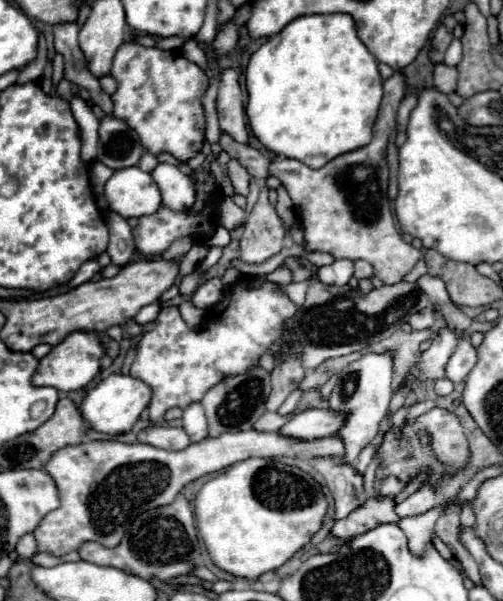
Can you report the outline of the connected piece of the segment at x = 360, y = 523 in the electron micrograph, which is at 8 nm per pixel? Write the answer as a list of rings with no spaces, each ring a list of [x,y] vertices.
[[[376,478],[373,494],[368,496],[369,502],[357,510],[353,510],[347,518],[335,522],[335,526],[331,528],[333,538],[347,540],[347,538],[361,536],[363,532],[369,532],[371,528],[377,528],[381,524],[397,524],[399,522],[399,516],[393,510],[393,498],[376,500],[375,494],[377,494],[380,485],[381,482]]]

